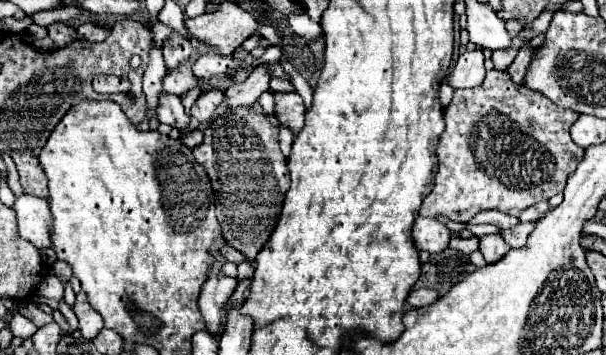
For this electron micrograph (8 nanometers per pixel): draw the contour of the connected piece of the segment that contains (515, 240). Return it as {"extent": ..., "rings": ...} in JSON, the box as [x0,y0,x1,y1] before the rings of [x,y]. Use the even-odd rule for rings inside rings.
{"extent":[502,223,534,249],"rings":[[[518,223],[516,227],[502,231],[502,237],[510,247],[518,249],[518,247],[526,245],[526,239],[532,233],[532,227],[534,227],[534,223]]]}

